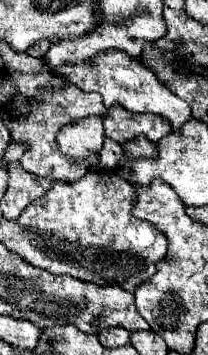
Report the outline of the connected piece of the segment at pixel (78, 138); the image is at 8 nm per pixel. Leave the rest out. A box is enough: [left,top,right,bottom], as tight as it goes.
[57,116,103,160]

